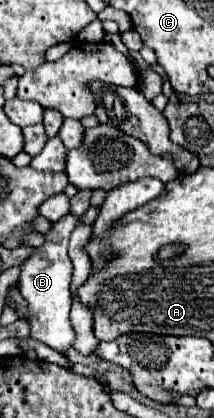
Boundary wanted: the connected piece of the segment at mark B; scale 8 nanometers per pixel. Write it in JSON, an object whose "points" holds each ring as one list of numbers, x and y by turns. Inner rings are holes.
{"points":[[92,208,84,216,68,214,66,218,58,220,52,226,52,230,46,234,46,244,42,248,36,248,34,256,30,256,22,264,18,288,30,306,30,328,32,328,30,336,34,340,42,340,44,344,48,344,56,352,62,352,64,356,68,356,68,350,74,348,74,342,76,342,76,332,72,330,72,324,68,318,70,304,72,304,70,290,68,290,72,280,72,262,68,258,68,238,78,224,92,226,92,222,96,220,96,214,98,210]]}

